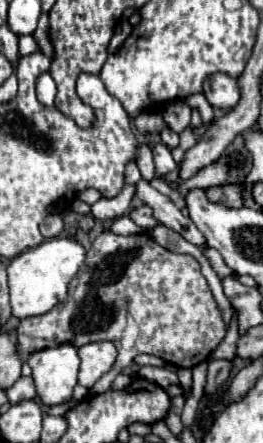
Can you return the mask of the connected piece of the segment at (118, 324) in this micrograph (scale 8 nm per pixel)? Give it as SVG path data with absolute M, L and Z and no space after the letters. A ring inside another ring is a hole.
M99 234L87 252L81 274L69 284L67 296L69 298L53 310L19 322L19 354L73 342L77 334L83 334L83 344L97 340L115 342L119 350L117 362L109 374L89 389L92 396L109 390L113 378L127 368L137 354L155 354L173 366L193 368L211 356L227 330L199 262L189 254L175 254L159 246L149 234ZM131 320L135 320L137 336L131 346L125 346L123 336Z

